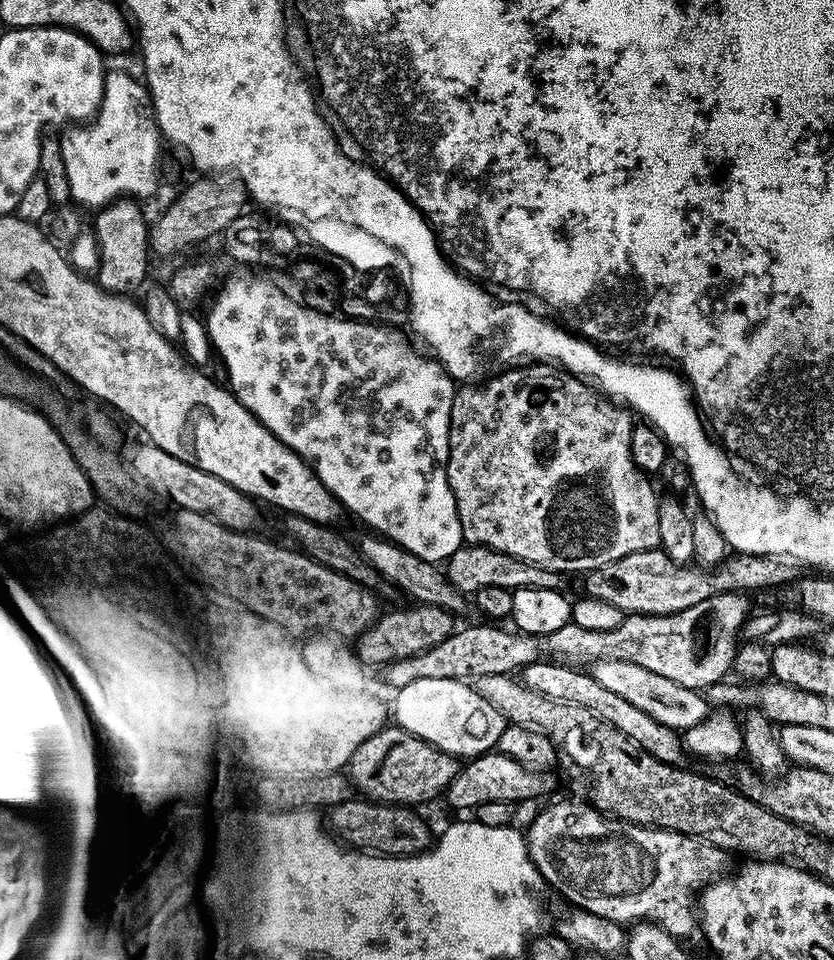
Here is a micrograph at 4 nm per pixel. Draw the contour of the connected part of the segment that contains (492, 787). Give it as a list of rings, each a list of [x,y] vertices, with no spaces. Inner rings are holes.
[[[499,750],[484,753],[467,763],[460,771],[456,779],[448,785],[446,797],[456,808],[479,809],[482,804],[490,802],[525,802],[524,800],[536,800],[547,792],[556,788],[556,780],[551,771],[537,772],[535,768],[527,768],[522,762],[510,758]]]

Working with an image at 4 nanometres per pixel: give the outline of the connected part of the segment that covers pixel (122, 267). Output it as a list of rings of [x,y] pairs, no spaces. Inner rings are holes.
[[[120,197],[95,215],[94,237],[98,241],[101,258],[96,280],[104,290],[132,294],[146,278],[148,264],[152,259],[151,227],[139,204],[135,197]]]

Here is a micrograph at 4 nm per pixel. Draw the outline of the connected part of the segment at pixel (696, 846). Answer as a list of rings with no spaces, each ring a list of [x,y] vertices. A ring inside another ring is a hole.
[[[564,800],[561,804],[552,804],[545,812],[538,813],[532,829],[527,829],[532,860],[545,881],[551,887],[553,884],[570,903],[576,904],[572,906],[577,909],[610,918],[621,926],[651,922],[677,938],[685,938],[695,928],[697,931],[698,897],[709,884],[721,879],[726,853],[695,836],[668,832],[664,828],[648,828],[644,824],[629,824],[615,816],[604,815],[587,802],[579,803]]]

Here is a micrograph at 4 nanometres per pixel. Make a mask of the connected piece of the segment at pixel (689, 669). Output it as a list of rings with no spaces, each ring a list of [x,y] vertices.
[[[735,592],[718,593],[716,596],[706,598],[704,602],[699,602],[696,606],[690,606],[689,609],[682,610],[680,613],[672,613],[669,616],[643,616],[643,615],[625,615],[622,626],[618,626],[614,630],[606,632],[604,630],[586,630],[582,626],[571,623],[562,626],[562,630],[554,630],[554,634],[546,634],[545,636],[531,636],[529,632],[522,632],[519,630],[511,630],[507,632],[504,628],[495,628],[497,626],[492,622],[485,622],[486,624],[476,624],[473,628],[461,627],[459,630],[452,633],[452,636],[446,642],[440,642],[438,646],[434,646],[430,650],[426,650],[417,656],[410,658],[402,658],[401,660],[394,660],[387,665],[386,672],[388,672],[388,680],[393,684],[396,690],[410,686],[410,682],[418,682],[418,678],[450,678],[451,680],[463,680],[465,682],[475,682],[478,678],[482,678],[486,674],[516,674],[521,668],[536,664],[539,660],[545,658],[559,658],[564,662],[580,662],[576,660],[585,660],[591,662],[593,660],[617,660],[618,662],[634,662],[634,666],[646,666],[646,670],[654,670],[654,674],[662,674],[662,678],[670,678],[670,682],[678,682],[678,686],[686,686],[687,688],[695,688],[697,690],[707,690],[714,684],[719,684],[725,679],[726,674],[729,675],[733,671],[733,664],[735,662],[736,653],[738,649],[738,642],[741,639],[741,628],[750,616],[748,611],[747,595],[737,594]]]

